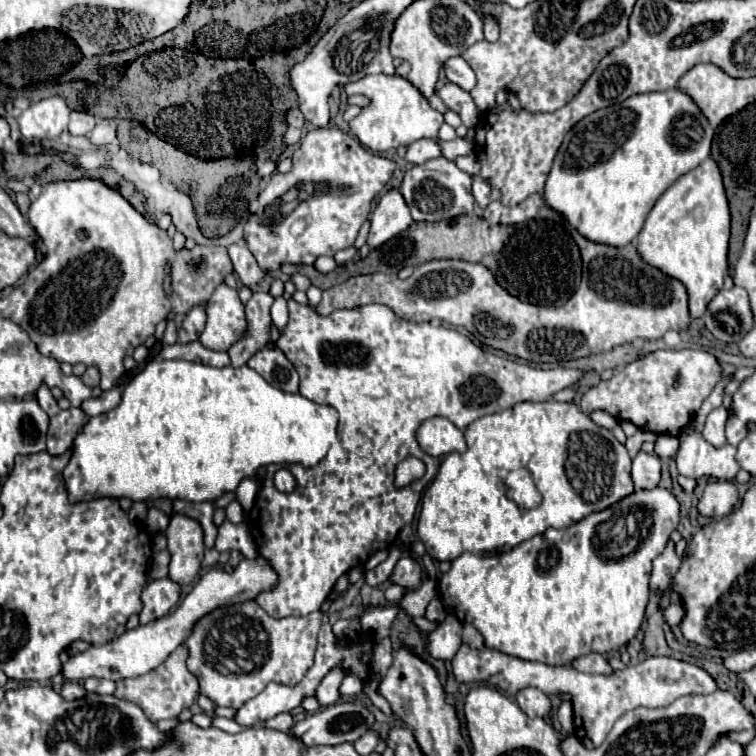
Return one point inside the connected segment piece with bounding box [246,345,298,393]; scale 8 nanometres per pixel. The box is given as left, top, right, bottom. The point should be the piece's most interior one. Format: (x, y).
(271, 362)

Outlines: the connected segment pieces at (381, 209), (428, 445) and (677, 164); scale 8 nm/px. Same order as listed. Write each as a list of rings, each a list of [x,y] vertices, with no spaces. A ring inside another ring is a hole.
[[[390,189],[380,197],[370,217],[370,223],[372,223],[368,235],[370,247],[380,247],[380,243],[386,243],[388,239],[392,239],[392,235],[398,235],[400,231],[404,231],[404,227],[412,223],[410,209],[400,189]]]
[[[432,417],[424,421],[418,429],[418,443],[432,457],[442,457],[454,451],[456,453],[466,451],[462,429],[458,429],[446,417]]]
[[[680,89],[640,93],[622,103],[594,111],[578,121],[564,137],[544,187],[544,203],[560,213],[582,237],[592,243],[624,247],[640,233],[646,215],[658,197],[684,173],[710,155],[714,129],[702,111]]]

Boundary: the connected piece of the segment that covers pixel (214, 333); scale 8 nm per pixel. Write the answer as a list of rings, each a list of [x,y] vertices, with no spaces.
[[[222,283],[206,301],[206,329],[200,335],[200,343],[212,351],[228,351],[248,331],[244,317],[244,305],[238,299],[238,291]]]

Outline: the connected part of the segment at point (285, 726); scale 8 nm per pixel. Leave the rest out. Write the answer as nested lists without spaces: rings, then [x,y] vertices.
[[[280,713],[280,715],[264,721],[264,727],[270,727],[270,729],[276,729],[276,731],[288,733],[290,727],[292,727],[292,723],[294,723],[294,721],[292,721],[292,715],[290,715],[290,713]]]

